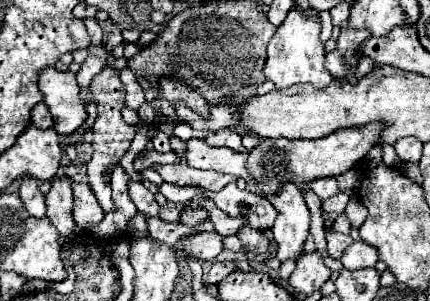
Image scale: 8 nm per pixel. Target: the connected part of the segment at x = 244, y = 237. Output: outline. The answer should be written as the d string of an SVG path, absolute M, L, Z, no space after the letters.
M245 225L239 229L237 237L241 239L243 247L247 247L247 251L249 251L251 255L261 255L261 253L265 253L267 247L269 247L269 241L267 241L267 237L263 235L263 231L255 231L255 229L245 227Z

